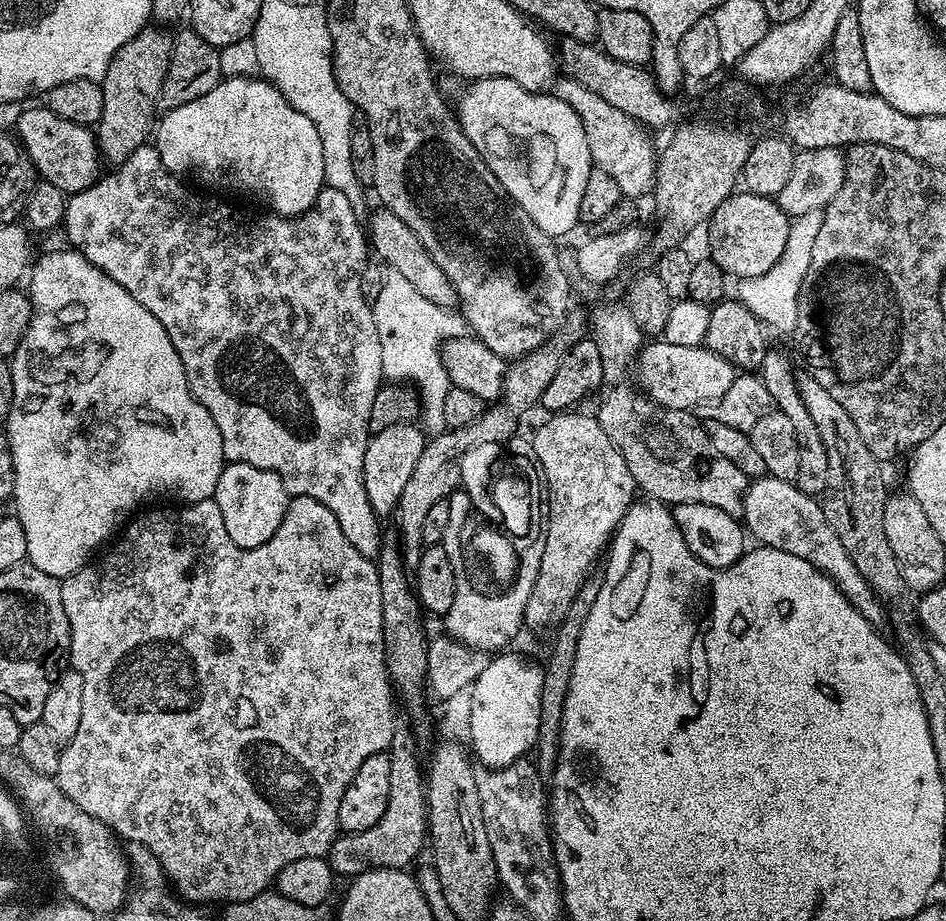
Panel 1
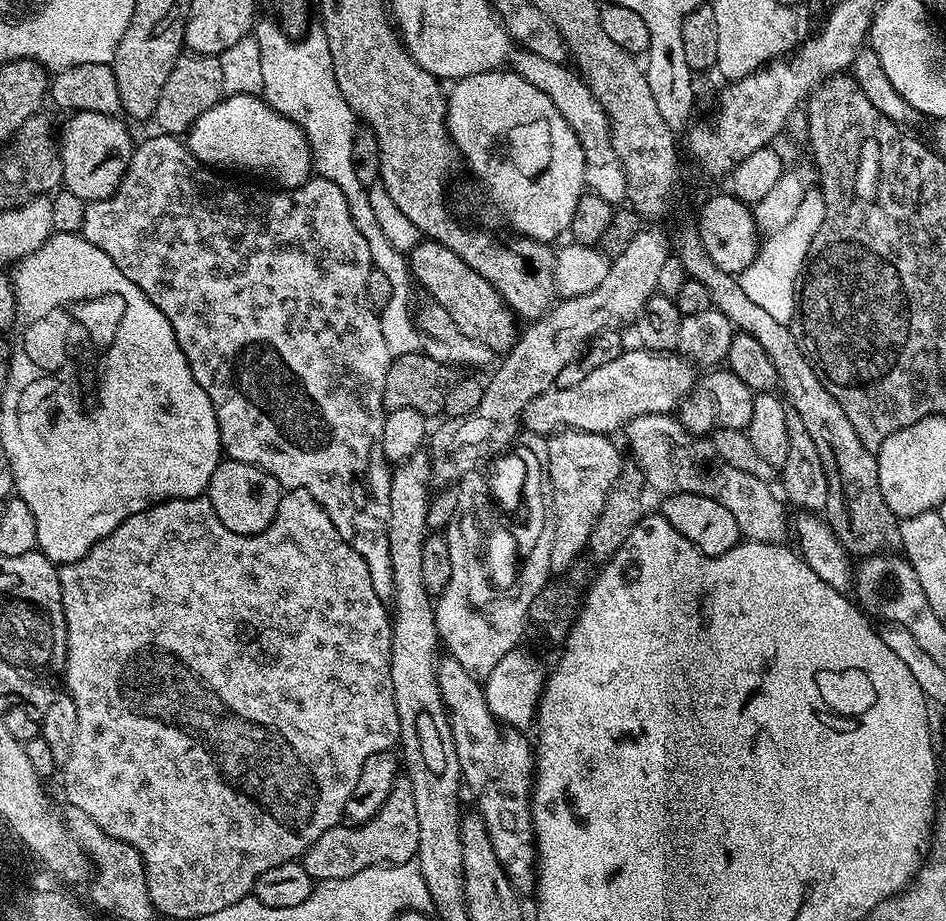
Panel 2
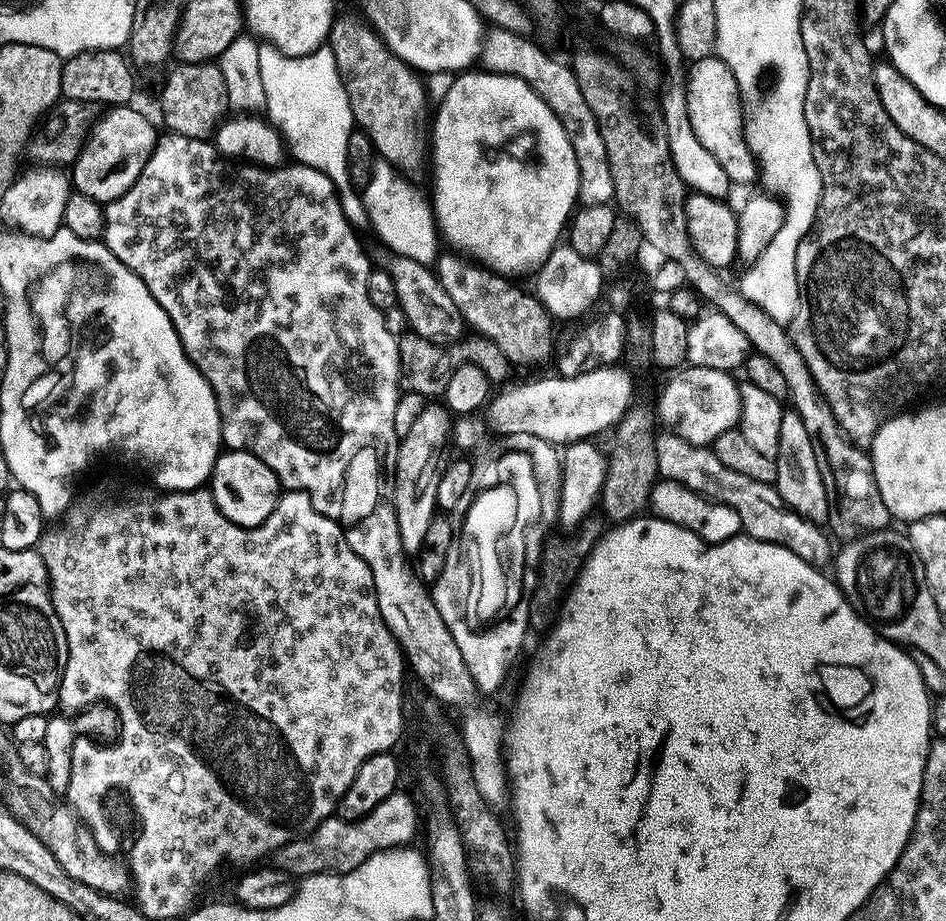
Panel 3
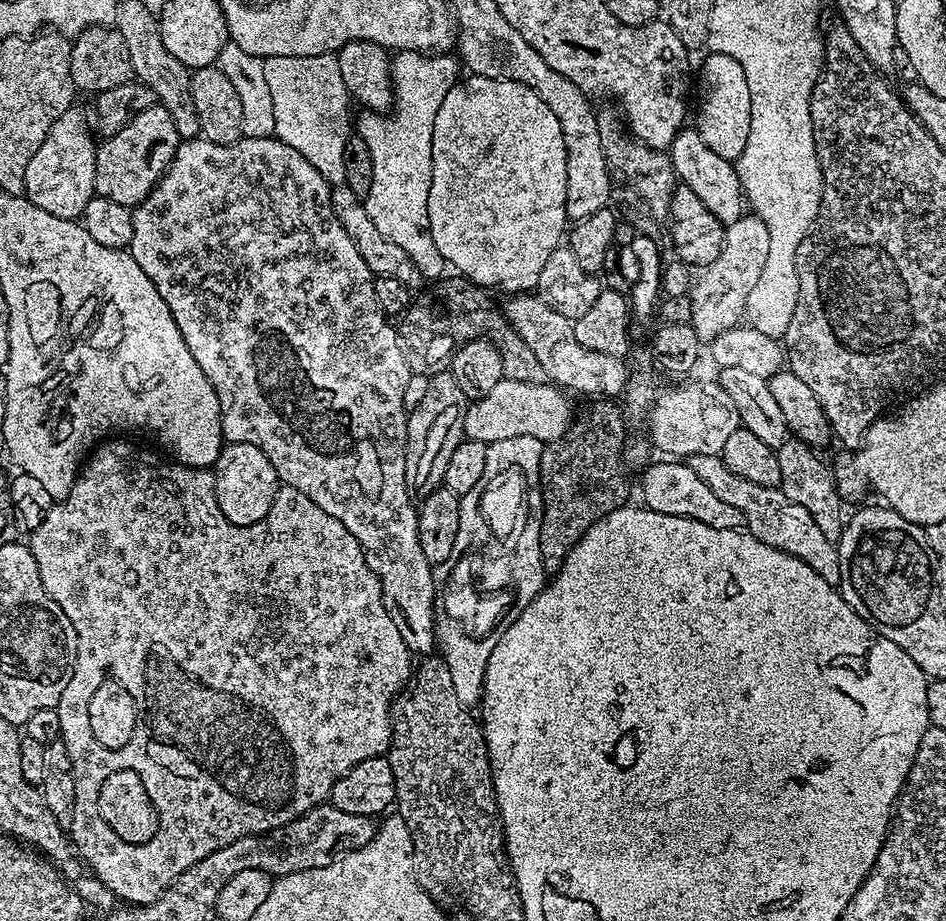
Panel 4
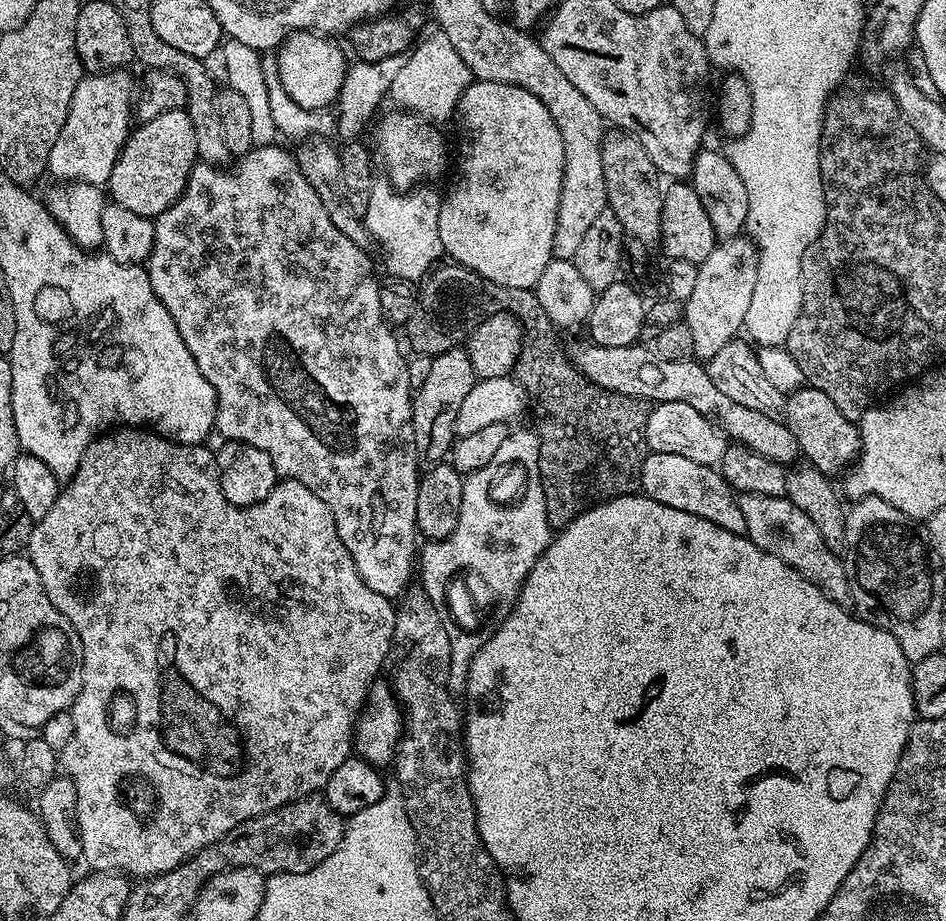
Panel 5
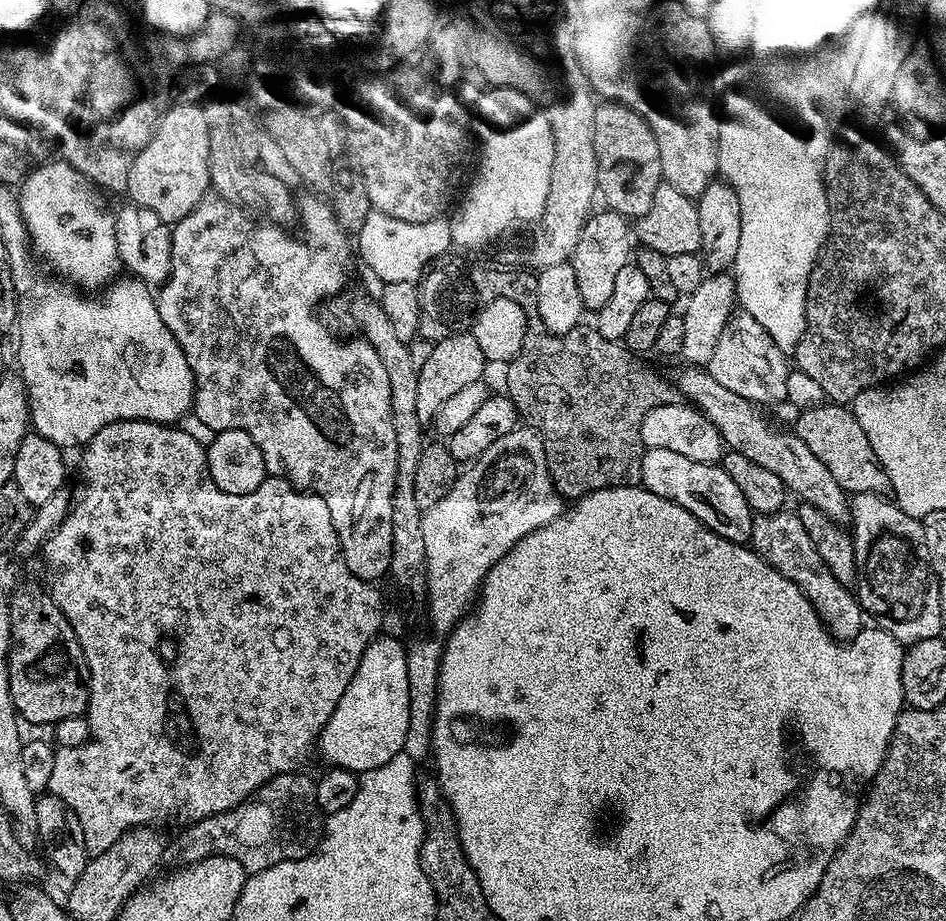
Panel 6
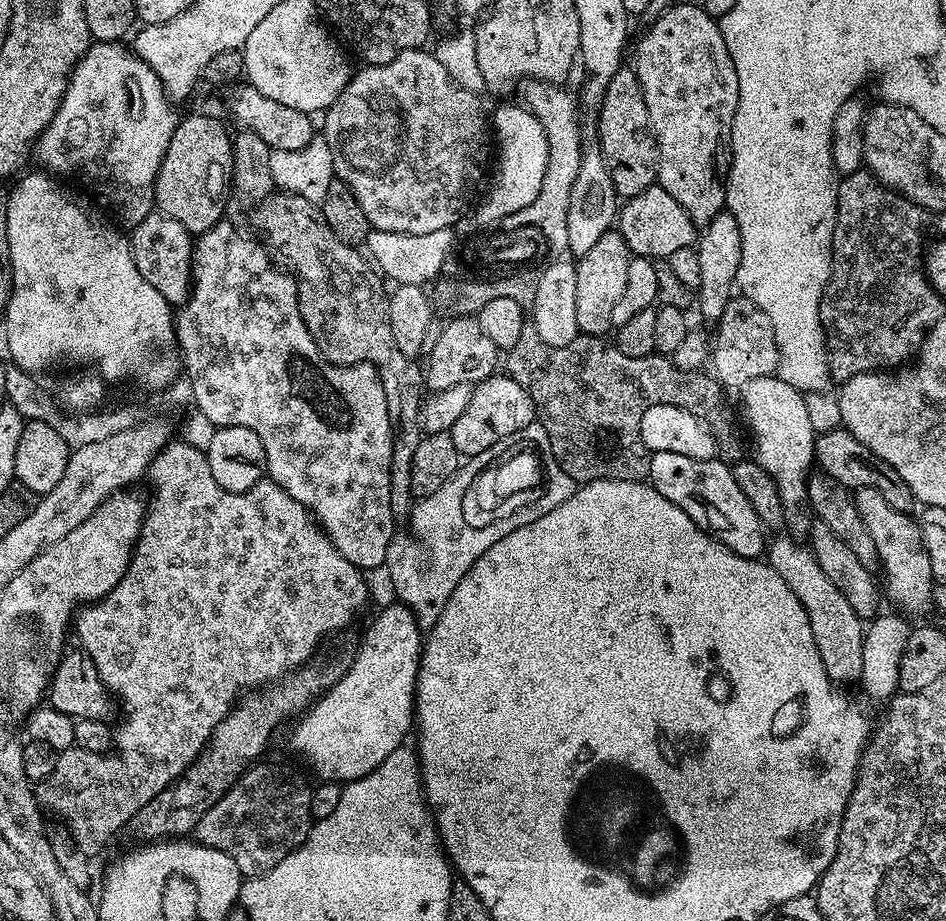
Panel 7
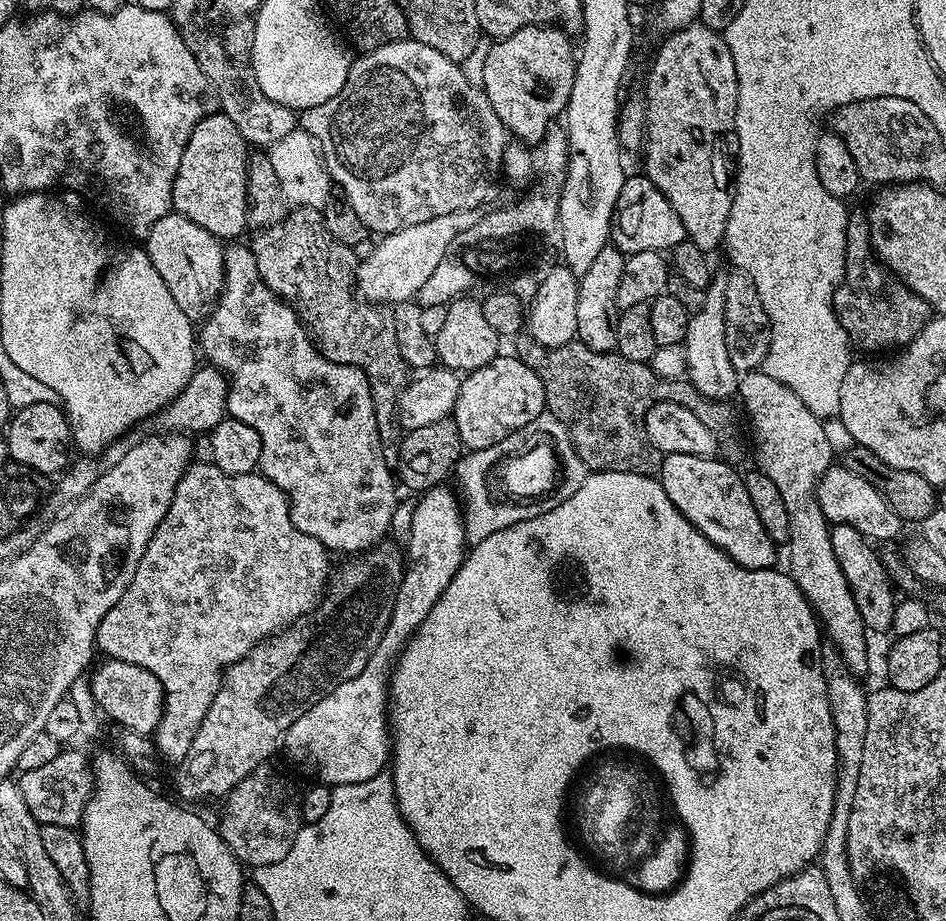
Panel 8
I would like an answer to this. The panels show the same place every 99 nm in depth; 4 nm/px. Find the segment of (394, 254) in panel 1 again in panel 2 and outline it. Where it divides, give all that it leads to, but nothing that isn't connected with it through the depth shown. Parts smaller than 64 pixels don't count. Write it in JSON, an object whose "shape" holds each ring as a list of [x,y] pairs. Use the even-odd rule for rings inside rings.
{"shape":[[[421,239],[408,256],[408,266],[415,283],[419,287],[421,284],[432,295],[429,296],[431,301],[442,306],[442,310],[454,318],[462,334],[474,338],[474,342],[482,342],[482,346],[486,346],[493,354],[506,354],[516,345],[516,313],[504,301],[502,294],[498,294],[498,290],[494,290],[494,286],[490,286],[490,282],[486,282],[478,270],[466,266],[466,262],[462,262],[454,250],[442,246],[436,240]]]}

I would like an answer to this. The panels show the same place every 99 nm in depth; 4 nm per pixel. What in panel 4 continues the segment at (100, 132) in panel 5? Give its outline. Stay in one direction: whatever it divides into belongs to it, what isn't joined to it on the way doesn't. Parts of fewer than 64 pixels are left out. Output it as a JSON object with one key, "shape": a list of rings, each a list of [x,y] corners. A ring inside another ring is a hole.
{"shape":[[[79,106],[68,108],[66,114],[62,114],[62,118],[58,118],[58,122],[54,122],[46,142],[42,146],[38,146],[38,154],[34,154],[34,158],[30,158],[30,166],[26,166],[24,195],[30,202],[34,202],[34,206],[42,206],[42,210],[46,210],[58,218],[76,220],[83,217],[86,202],[90,202],[90,198],[96,195],[96,150],[98,144],[97,141],[92,141],[92,136],[94,137],[94,132],[90,127],[89,117],[88,120],[84,117],[84,112]]]}

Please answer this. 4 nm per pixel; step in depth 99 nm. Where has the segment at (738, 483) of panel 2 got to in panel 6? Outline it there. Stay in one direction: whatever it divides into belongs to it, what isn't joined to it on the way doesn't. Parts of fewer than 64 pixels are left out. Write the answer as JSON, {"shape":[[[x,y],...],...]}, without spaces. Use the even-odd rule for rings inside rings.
{"shape":[[[785,510],[769,516],[756,516],[752,522],[750,547],[771,568],[778,570],[782,578],[790,578],[790,582],[794,582],[794,586],[798,586],[798,590],[806,594],[806,598],[820,615],[820,621],[837,642],[855,641],[863,633],[866,613],[860,607],[855,591],[838,582],[834,574],[830,574],[822,558],[818,558],[818,550],[814,550],[814,544],[810,542],[810,536],[806,534],[806,529],[802,527],[795,511]]]}

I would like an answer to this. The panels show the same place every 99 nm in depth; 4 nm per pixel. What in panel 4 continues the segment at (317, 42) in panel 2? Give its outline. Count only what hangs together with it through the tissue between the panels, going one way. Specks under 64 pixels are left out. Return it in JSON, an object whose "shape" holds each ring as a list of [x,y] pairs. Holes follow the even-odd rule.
{"shape":[[[327,52],[317,56],[270,56],[264,60],[264,69],[274,102],[276,139],[294,146],[329,185],[343,185],[344,155],[350,135],[350,97],[336,55]]]}

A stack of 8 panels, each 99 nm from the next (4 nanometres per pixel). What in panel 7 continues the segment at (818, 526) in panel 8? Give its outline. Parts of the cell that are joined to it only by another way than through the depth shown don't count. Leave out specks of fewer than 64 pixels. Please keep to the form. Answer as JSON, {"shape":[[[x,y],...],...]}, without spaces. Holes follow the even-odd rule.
{"shape":[[[773,374],[762,378],[754,378],[753,381],[744,383],[738,390],[738,396],[740,396],[740,408],[738,404],[738,410],[741,419],[746,420],[746,424],[753,436],[753,459],[770,474],[778,486],[778,496],[782,501],[785,529],[793,537],[803,537],[802,534],[807,535],[812,525],[811,517],[806,509],[806,499],[808,483],[813,471],[811,468],[814,468],[816,450],[816,433],[813,426],[810,425],[810,418],[807,417],[805,395],[790,386],[788,382],[783,382],[779,375]]]}

